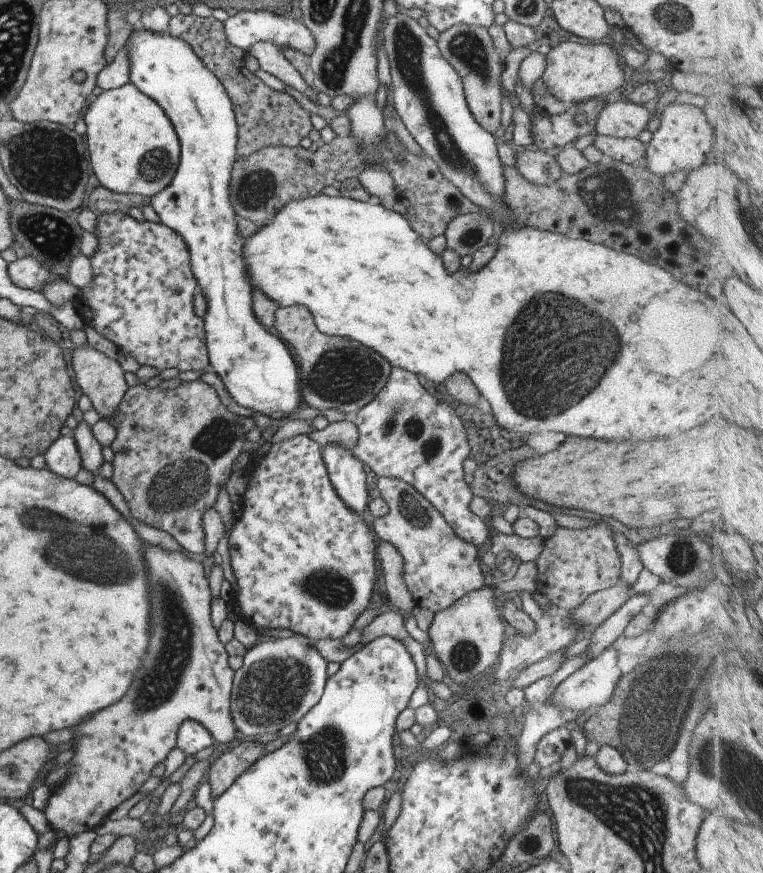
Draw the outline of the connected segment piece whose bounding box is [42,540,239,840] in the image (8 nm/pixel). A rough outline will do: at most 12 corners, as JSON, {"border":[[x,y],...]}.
{"border":[[141,540],[149,646],[73,730],[42,810],[69,840],[138,792],[185,719],[239,736],[200,559]]}

